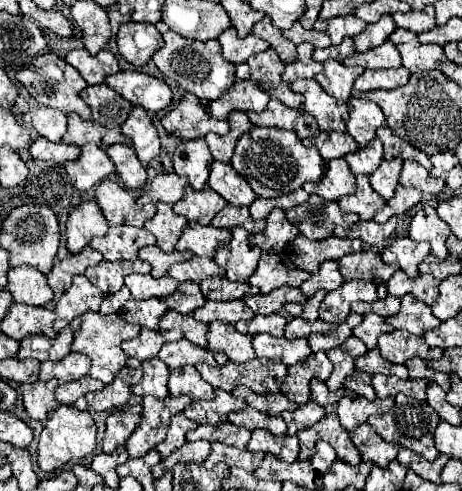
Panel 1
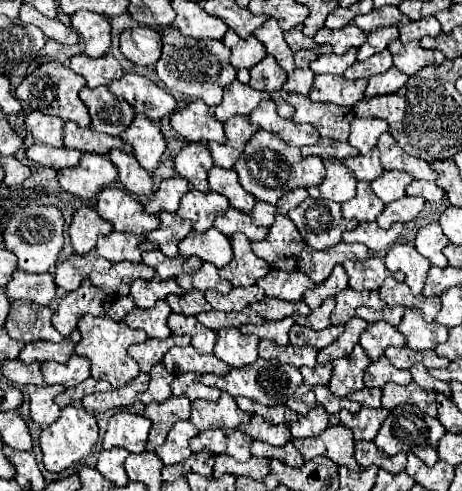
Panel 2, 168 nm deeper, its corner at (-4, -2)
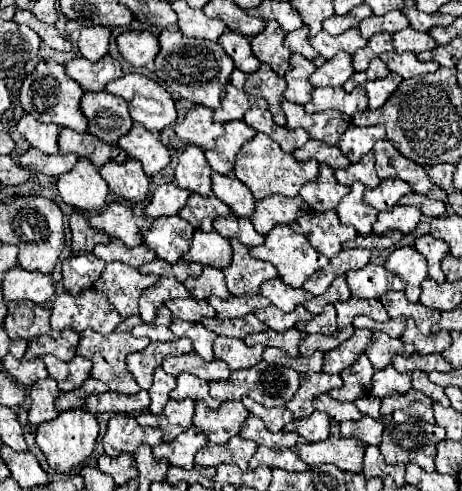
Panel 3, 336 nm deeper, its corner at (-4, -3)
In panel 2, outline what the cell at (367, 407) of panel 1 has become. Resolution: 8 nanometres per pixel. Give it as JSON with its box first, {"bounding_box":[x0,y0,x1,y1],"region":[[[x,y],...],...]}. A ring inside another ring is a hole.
{"bounding_box":[339,407,389,441],"region":[[[361,407],[359,413],[339,411],[341,423],[353,431],[355,439],[363,439],[363,441],[373,441],[373,437],[381,429],[381,425],[383,425],[387,415],[389,415],[389,411],[383,409],[383,407],[381,409]]]}

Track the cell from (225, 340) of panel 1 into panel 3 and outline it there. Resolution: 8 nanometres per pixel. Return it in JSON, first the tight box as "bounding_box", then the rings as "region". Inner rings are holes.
{"bounding_box":[215,336,265,370],"region":[[[217,336],[215,340],[215,358],[229,364],[231,370],[247,370],[261,362],[265,346],[257,344],[249,348],[243,340],[231,340],[227,336]]]}

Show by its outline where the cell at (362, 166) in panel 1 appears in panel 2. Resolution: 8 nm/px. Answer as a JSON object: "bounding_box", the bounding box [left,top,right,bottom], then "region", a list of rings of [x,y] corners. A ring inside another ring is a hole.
{"bounding_box":[347,147,383,181],"region":[[[373,147],[367,155],[357,155],[347,159],[347,167],[351,167],[357,181],[377,179],[383,173],[383,165],[379,161],[379,149]]]}

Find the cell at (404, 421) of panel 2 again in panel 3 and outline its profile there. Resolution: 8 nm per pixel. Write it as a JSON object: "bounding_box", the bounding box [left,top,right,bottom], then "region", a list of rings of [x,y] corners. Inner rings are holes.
{"bounding_box":[379,412,445,472],"region":[[[395,412],[383,432],[379,450],[387,464],[415,462],[425,472],[435,472],[435,448],[441,440],[445,440],[445,432],[437,424]]]}

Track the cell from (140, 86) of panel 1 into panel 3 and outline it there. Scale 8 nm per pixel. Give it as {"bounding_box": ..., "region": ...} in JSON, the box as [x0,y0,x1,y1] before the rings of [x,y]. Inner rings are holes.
{"bounding_box":[105,74,177,132],"region":[[[125,74],[123,78],[107,84],[105,90],[121,96],[129,106],[133,122],[143,124],[151,132],[161,132],[177,120],[171,94],[141,74]]]}

